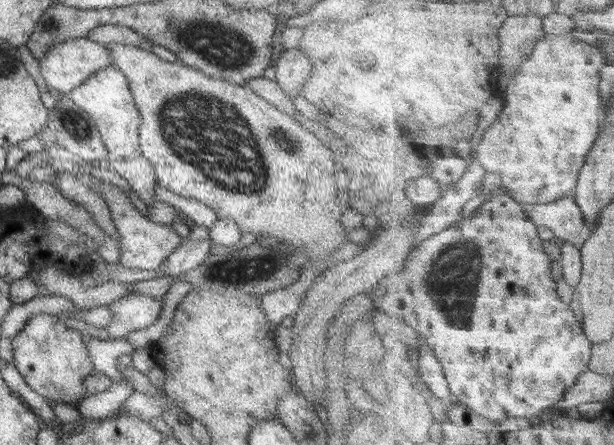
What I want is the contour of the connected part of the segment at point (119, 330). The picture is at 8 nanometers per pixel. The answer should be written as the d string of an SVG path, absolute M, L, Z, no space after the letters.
M127 294L107 307L114 316L103 329L109 333L111 340L123 338L128 331L151 325L161 313L162 307L163 299Z

